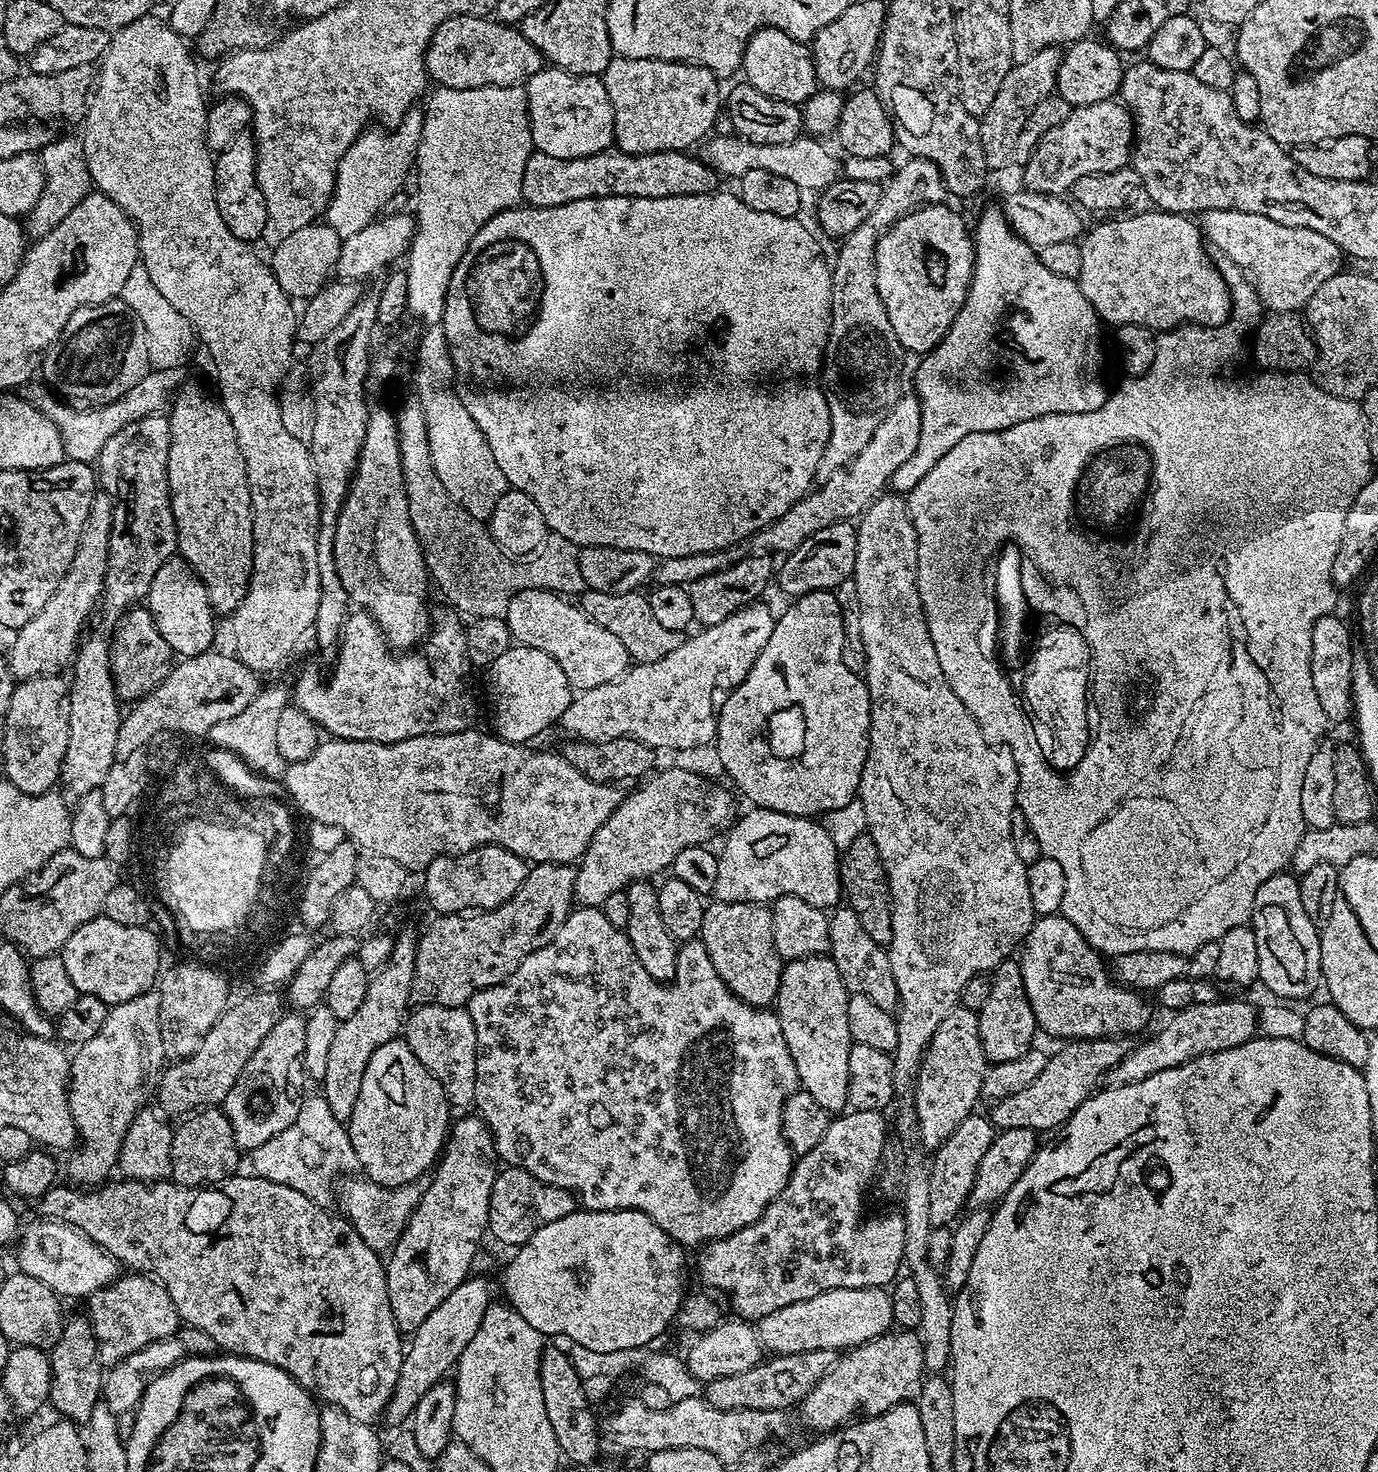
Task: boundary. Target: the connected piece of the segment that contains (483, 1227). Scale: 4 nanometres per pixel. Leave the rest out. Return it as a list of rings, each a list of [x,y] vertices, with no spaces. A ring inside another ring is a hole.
[[[479,1115],[461,1116],[457,1124],[455,1121],[451,1125],[442,1155],[431,1173],[432,1181],[421,1191],[418,1206],[386,1260],[390,1306],[404,1334],[415,1332],[463,1280],[469,1279],[480,1239],[488,1232],[490,1190],[494,1190],[498,1171],[494,1138]]]

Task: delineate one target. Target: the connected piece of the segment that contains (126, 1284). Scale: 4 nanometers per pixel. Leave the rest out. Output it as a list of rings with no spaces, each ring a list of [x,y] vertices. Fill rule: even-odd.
[[[148,1274],[121,1275],[102,1290],[93,1292],[87,1297],[86,1304],[86,1315],[92,1321],[100,1361],[105,1366],[130,1358],[134,1350],[142,1350],[142,1346],[150,1346],[150,1342],[177,1335],[182,1324],[174,1302],[170,1302],[170,1294],[166,1294],[159,1280]]]

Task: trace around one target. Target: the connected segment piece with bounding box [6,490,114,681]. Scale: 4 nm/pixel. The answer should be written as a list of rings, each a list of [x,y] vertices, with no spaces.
[[[103,490],[97,491],[90,514],[86,514],[86,526],[82,526],[82,538],[78,538],[78,550],[74,550],[74,562],[70,562],[70,570],[66,570],[62,582],[58,582],[58,590],[54,590],[50,602],[46,602],[46,606],[42,606],[42,610],[38,610],[38,614],[26,622],[26,626],[15,629],[13,636],[16,637],[12,640],[12,649],[6,653],[6,659],[17,681],[35,676],[59,676],[71,665],[85,631],[84,623],[104,594],[113,522],[111,496]]]

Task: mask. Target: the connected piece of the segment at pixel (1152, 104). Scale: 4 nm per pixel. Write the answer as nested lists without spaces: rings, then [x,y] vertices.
[[[1148,58],[1142,60],[1141,64],[1129,63],[1125,67],[1118,96],[1134,117],[1130,166],[1138,174],[1143,195],[1148,195],[1159,211],[1181,214],[1199,214],[1208,210],[1208,206],[1260,214],[1260,210],[1254,210],[1256,206],[1284,204],[1294,181],[1306,174],[1306,170],[1292,160],[1285,145],[1274,142],[1263,127],[1242,122],[1227,92],[1205,86],[1201,80],[1194,78],[1192,71],[1160,69]]]

